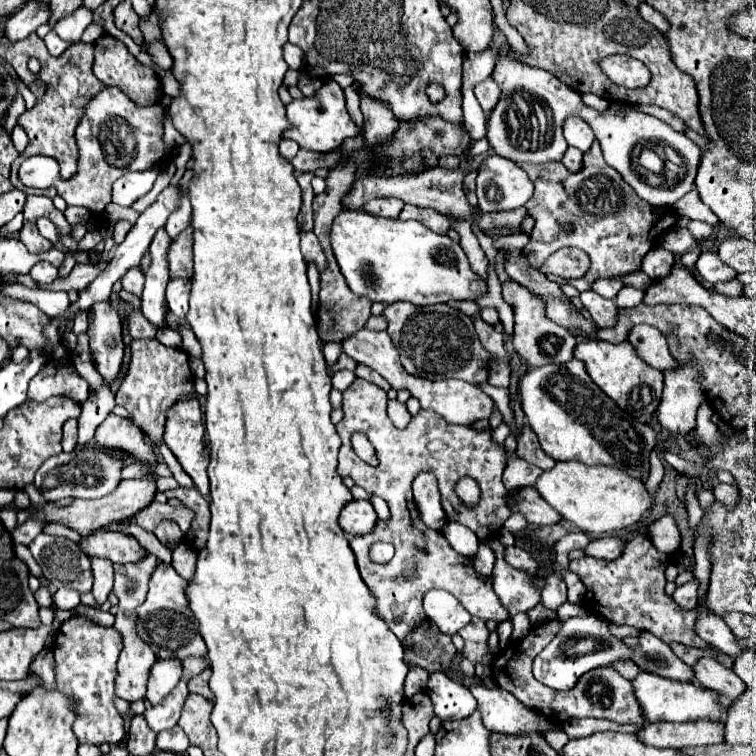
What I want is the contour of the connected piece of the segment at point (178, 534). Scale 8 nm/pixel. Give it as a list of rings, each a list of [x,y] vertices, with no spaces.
[[[162,521],[158,527],[156,527],[156,531],[154,531],[154,535],[166,545],[166,539],[170,539],[170,543],[174,541],[176,543],[176,547],[180,545],[178,543],[178,539],[182,539],[184,535],[182,535],[182,531],[180,531],[180,527],[174,523],[174,521]]]

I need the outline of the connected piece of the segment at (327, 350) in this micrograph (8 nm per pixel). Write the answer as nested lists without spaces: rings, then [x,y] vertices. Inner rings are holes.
[[[330,341],[330,343],[324,343],[324,357],[326,357],[326,363],[328,363],[328,367],[332,367],[336,361],[338,361],[338,357],[340,357],[340,353],[342,353],[342,347],[340,347],[340,343],[334,343],[334,341]]]

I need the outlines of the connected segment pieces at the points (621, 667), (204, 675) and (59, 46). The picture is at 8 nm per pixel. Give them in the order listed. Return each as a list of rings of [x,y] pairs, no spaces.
[[[620,659],[618,663],[612,663],[612,667],[620,671],[620,675],[626,675],[626,679],[634,679],[640,673],[640,667],[636,663],[628,663],[628,659]]]
[[[204,669],[200,675],[196,675],[194,679],[190,679],[188,683],[188,691],[190,693],[198,693],[198,695],[204,695],[206,699],[214,699],[214,693],[210,691],[208,687],[208,679],[210,679],[210,669]]]
[[[50,31],[43,40],[49,53],[54,57],[60,56],[70,46],[70,43],[62,41],[54,31]]]

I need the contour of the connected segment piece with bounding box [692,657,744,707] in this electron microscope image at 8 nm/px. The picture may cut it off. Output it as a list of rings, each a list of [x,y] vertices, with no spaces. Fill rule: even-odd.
[[[712,657],[698,659],[698,663],[692,669],[694,669],[694,677],[704,687],[720,693],[720,699],[726,707],[730,707],[734,699],[738,699],[738,695],[744,691],[744,683],[734,675],[734,671],[722,667],[722,663],[718,663]]]

